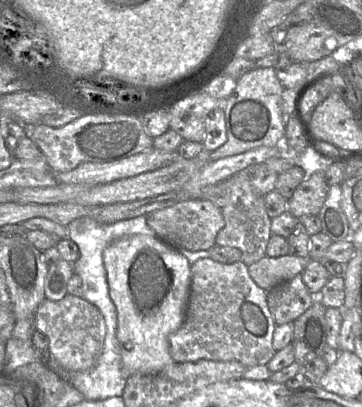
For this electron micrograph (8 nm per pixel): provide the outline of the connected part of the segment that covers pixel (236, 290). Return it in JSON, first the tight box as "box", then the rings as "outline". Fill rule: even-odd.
{"box":[169,258,277,368],"outline":[[[201,258],[191,264],[191,286],[182,326],[169,338],[169,353],[175,362],[202,359],[238,361],[251,368],[267,365],[274,357],[273,333],[277,326],[267,302],[267,291],[251,278],[242,261],[223,264]]]}

